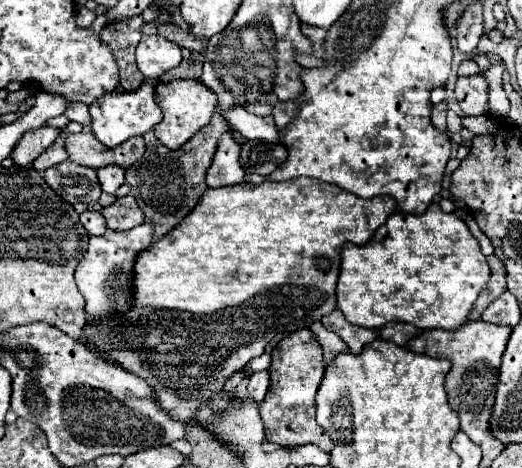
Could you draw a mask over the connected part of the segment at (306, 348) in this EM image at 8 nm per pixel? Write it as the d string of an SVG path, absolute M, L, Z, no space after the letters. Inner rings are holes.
M304 328L282 342L272 350L272 366L270 366L270 390L266 398L258 404L260 418L264 422L266 440L276 442L286 448L302 446L302 444L314 444L324 452L330 452L334 448L334 442L322 432L322 428L316 424L316 402L314 394L324 378L324 360L322 360L322 348L314 334Z

